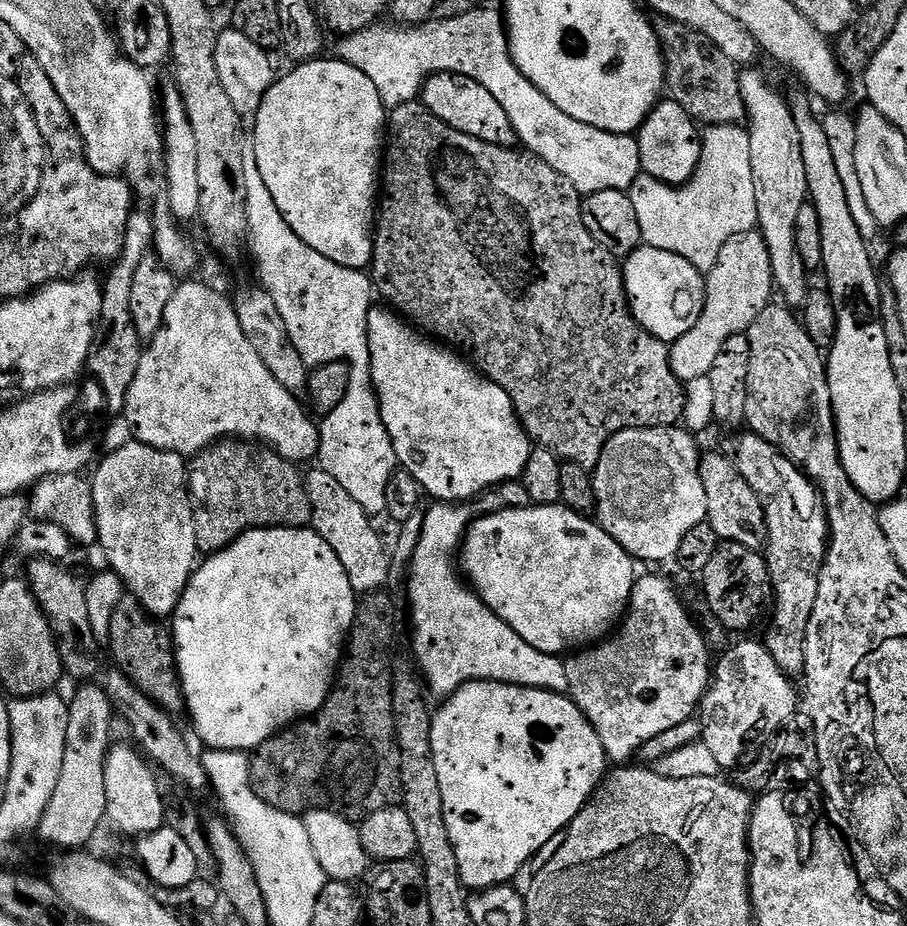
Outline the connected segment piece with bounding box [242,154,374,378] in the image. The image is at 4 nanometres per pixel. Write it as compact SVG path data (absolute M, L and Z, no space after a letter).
M245 155L242 170L246 170L246 210L248 211L248 233L250 250L256 259L256 268L260 271L259 283L274 298L274 306L278 314L282 314L282 322L286 322L286 334L298 354L309 366L321 364L339 364L341 362L352 369L353 375L364 378L371 375L370 346L368 345L368 311L374 306L374 285L367 271L358 268L347 268L314 250L292 227L282 218L274 198L270 198L270 190L266 190L266 182L262 182L262 174L258 174L258 162L255 156Z

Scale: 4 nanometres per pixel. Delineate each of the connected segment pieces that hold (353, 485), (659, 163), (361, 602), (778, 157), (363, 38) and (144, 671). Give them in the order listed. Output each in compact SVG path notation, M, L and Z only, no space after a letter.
M339 408L323 417L320 429L320 451L318 453L319 467L358 506L362 506L364 513L369 518L384 516L387 513L387 486L391 478L398 471L396 451L390 442L390 434L382 422L382 414L379 409L372 410L346 410Z
M664 98L657 103L652 112L644 120L644 125L638 130L636 141L640 151L640 167L643 175L653 176L656 180L661 180L664 184L679 186L687 184L688 180L696 172L696 167L700 161L700 146L702 143L701 133L698 131L697 121L693 120L692 115L673 98Z
M377 590L365 592L359 597L356 606L356 617L352 623L352 630L346 641L346 651L341 659L340 667L334 677L332 692L326 698L323 706L314 715L301 719L299 722L287 727L283 732L277 732L266 742L262 742L251 753L248 761L252 788L270 806L280 808L283 812L304 814L309 810L323 810L326 812L338 812L349 818L363 818L374 814L378 810L387 808L397 803L400 796L400 750L396 747L396 731L394 730L394 718L392 717L392 681L393 673L388 673L388 647L392 644L392 631L396 628L396 608L392 600L387 596L387 591Z
M752 70L740 72L740 89L750 142L750 166L754 174L756 223L770 254L773 277L777 281L800 280L806 275L806 269L804 260L796 251L796 223L798 210L802 210L809 195L798 129L791 116L789 101L768 85L762 73L748 71Z
M425 22L419 26L391 26L363 28L339 42L339 59L362 70L374 84L374 90L382 98L385 109L397 108L399 104L413 103L421 95L425 80L440 72L440 23Z
M121 606L117 608L110 622L110 630L106 641L112 647L112 656L116 659L115 667L136 683L151 700L169 714L183 713L184 688L180 685L180 673L176 666L176 649L167 627L163 623L153 622L148 613L139 607Z

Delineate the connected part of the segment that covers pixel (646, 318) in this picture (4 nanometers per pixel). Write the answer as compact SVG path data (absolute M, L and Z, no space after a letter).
M641 246L630 253L623 261L624 285L628 291L628 304L632 308L632 316L652 336L662 341L671 342L682 338L698 322L700 311L704 308L706 295L706 276L686 258L678 254L670 254L670 250L658 250Z

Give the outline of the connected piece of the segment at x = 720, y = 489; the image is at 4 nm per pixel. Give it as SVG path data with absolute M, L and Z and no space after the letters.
M705 451L700 458L700 477L706 490L706 523L716 531L717 537L721 541L738 542L747 548L763 549L765 526L762 506L733 461L727 455L724 457L716 452Z

